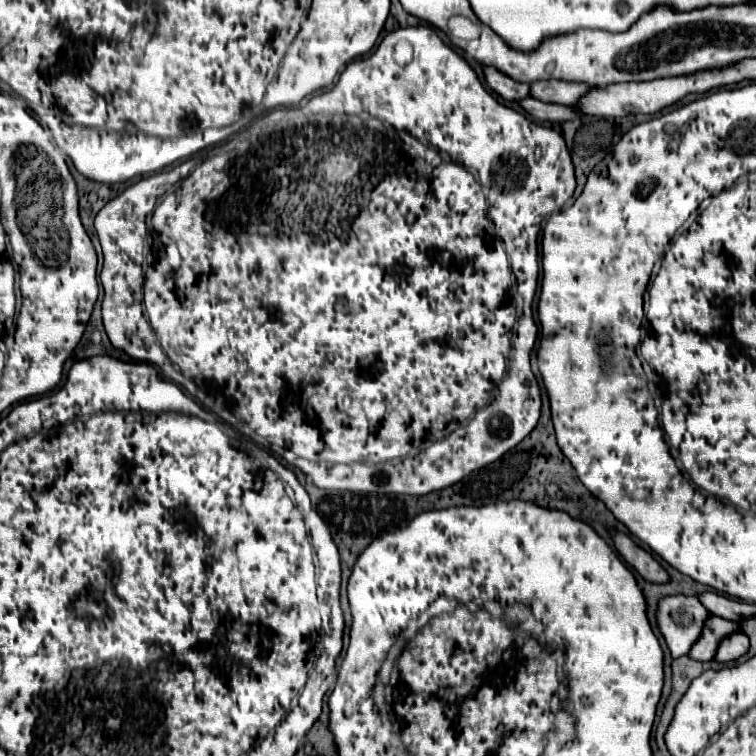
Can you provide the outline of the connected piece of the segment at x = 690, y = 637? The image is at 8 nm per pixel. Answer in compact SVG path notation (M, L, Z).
M665 596L657 604L657 628L673 658L687 654L691 644L699 638L709 612L695 596Z

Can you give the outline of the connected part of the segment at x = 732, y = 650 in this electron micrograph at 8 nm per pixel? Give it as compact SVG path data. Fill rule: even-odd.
M737 630L737 632L731 632L727 634L719 646L717 646L717 652L715 652L715 660L717 662L729 662L729 660L737 660L741 654L745 654L749 650L749 638Z

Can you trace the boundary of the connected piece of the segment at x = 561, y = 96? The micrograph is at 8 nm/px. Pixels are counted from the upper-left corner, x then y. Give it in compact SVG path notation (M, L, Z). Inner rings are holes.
M545 80L531 84L533 98L539 98L541 102L563 102L567 106L571 106L571 102L577 102L589 90L591 86L587 84L563 82L563 80Z

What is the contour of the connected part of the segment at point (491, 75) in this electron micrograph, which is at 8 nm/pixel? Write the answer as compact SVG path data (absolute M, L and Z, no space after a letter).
M483 66L483 72L485 72L485 78L489 78L489 88L495 94L499 94L501 98L513 102L513 100L529 96L529 84L517 82L517 80L505 76L503 72L499 72L499 70L491 68L491 66Z

